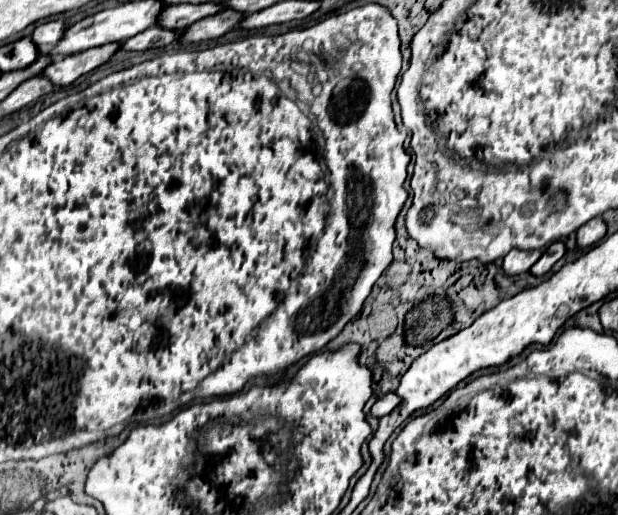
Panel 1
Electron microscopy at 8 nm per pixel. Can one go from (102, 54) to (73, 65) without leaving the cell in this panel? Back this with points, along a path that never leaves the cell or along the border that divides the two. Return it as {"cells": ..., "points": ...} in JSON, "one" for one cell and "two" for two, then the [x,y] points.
{"cells":"one","points":[[87,56]]}

